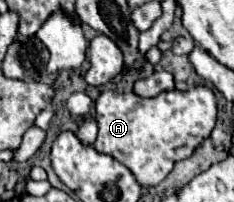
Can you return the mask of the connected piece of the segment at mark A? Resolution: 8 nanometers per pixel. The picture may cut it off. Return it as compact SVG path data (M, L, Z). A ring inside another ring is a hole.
M206 86L178 92L168 90L158 98L140 98L136 94L120 94L114 90L102 92L96 100L98 138L94 142L98 152L112 154L138 180L140 186L160 184L174 162L188 158L194 148L210 136L216 124L216 96Z

